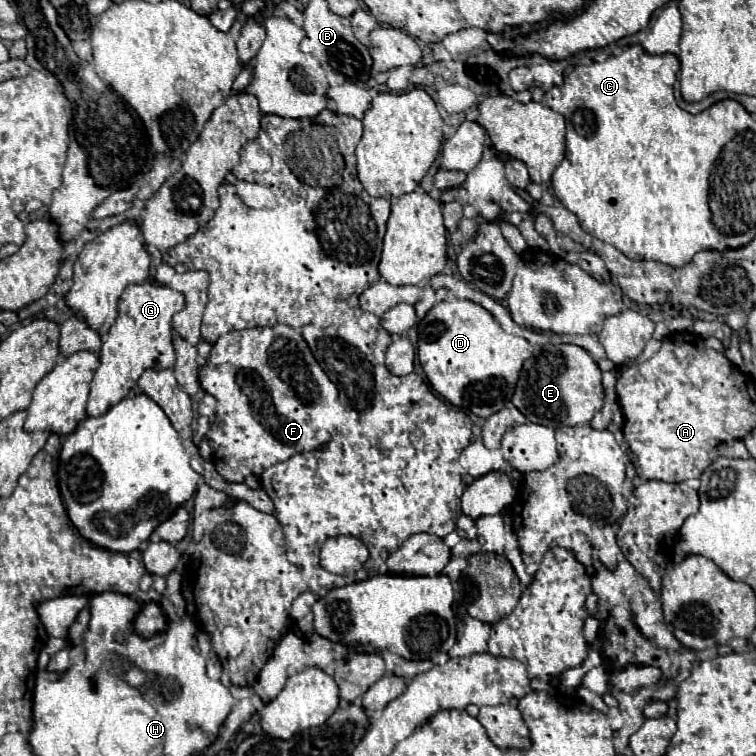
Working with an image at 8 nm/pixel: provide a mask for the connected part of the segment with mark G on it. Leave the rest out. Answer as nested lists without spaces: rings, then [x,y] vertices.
[[[153,282],[133,284],[121,292],[117,304],[117,322],[103,338],[103,346],[99,350],[99,370],[91,380],[89,400],[85,406],[89,416],[103,416],[111,406],[123,400],[145,370],[175,366],[175,352],[171,346],[171,318],[183,308],[183,302],[183,294],[171,288],[159,288]]]

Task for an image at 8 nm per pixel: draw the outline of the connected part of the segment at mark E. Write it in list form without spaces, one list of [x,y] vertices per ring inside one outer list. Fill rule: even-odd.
[[[549,344],[533,350],[533,358],[523,364],[511,402],[527,422],[555,430],[559,426],[587,424],[601,408],[603,398],[605,394],[597,362],[573,344]]]

